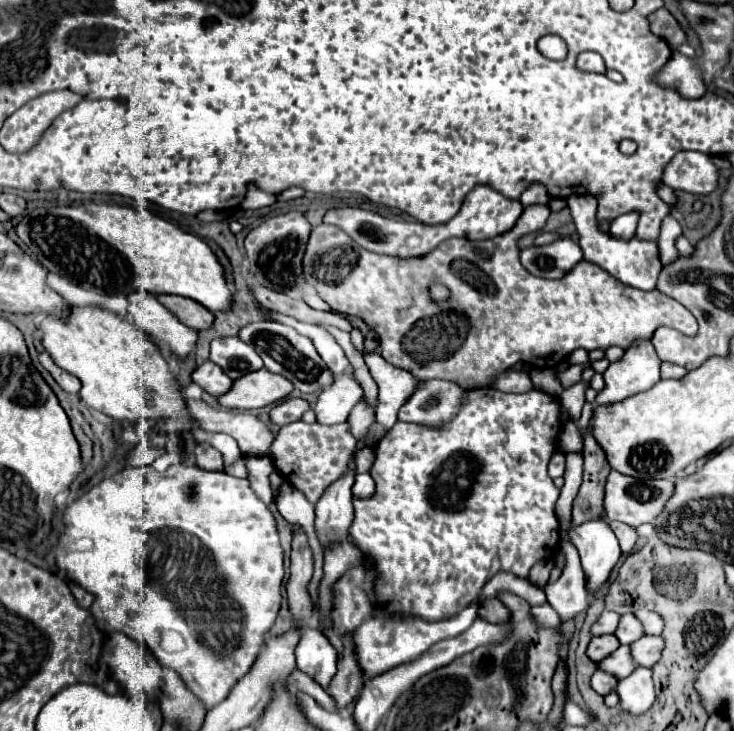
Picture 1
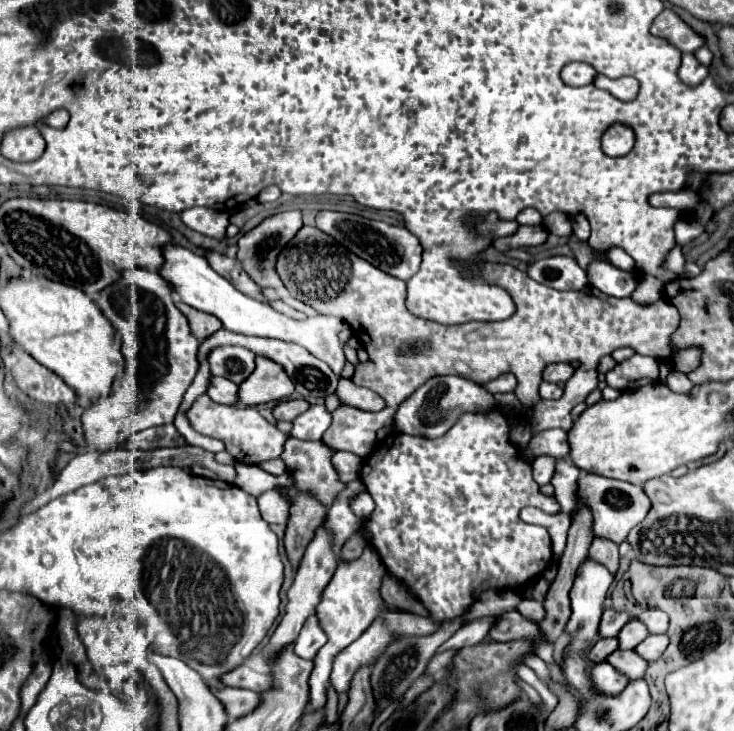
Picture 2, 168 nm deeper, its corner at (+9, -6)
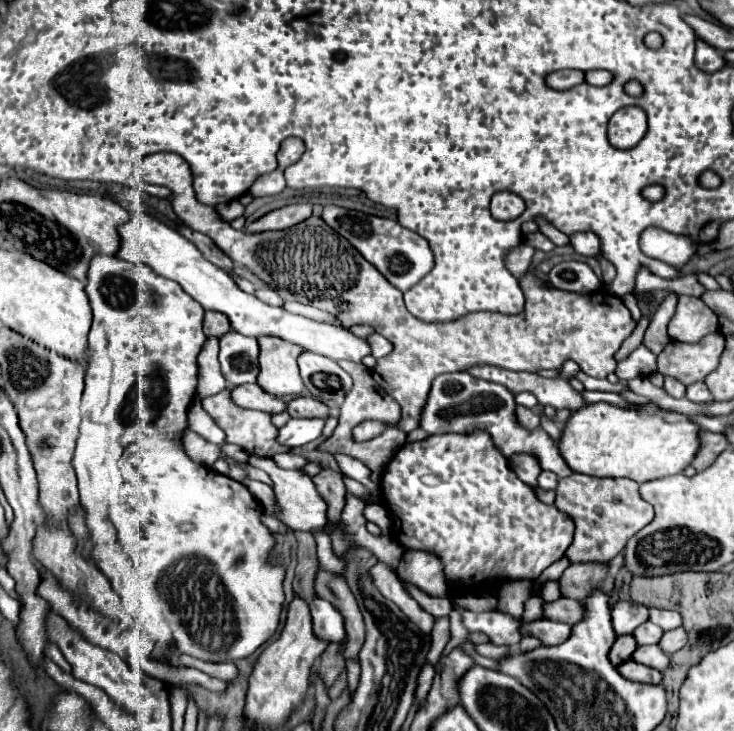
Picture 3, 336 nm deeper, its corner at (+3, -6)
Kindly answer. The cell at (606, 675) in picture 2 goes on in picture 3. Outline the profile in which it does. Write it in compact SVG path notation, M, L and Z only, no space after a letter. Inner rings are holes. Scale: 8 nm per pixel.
M622 662L622 666L616 666L616 670L624 676L624 678L628 678L628 680L632 680L632 682L642 682L642 684L660 684L660 680L662 680L662 674L658 672L658 670L652 670L652 668L648 668L648 666L642 666L642 664L638 664L638 662Z

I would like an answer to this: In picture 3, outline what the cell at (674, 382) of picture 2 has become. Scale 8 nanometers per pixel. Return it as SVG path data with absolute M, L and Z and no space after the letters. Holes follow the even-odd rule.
M704 382L690 384L686 388L686 398L692 400L692 402L708 402L708 400L712 400L712 396L710 396L710 392L708 392L708 388L706 388Z

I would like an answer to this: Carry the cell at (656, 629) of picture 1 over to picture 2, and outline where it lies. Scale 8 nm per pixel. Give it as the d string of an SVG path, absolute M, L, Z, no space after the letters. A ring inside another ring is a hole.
M652 608L652 610L646 610L646 612L638 614L638 620L648 626L650 634L664 634L668 630L668 624L670 624L668 614L658 610L658 608Z

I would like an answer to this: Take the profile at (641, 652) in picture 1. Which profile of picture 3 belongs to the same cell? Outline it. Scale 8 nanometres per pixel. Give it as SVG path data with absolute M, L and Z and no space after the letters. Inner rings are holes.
M674 628L670 632L664 632L658 646L662 646L662 650L666 650L666 654L672 654L676 650L680 650L686 644L686 632L684 628Z

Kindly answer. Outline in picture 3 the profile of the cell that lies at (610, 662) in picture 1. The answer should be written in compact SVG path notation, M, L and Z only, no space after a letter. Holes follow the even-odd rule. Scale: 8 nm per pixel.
M656 644L654 646L638 646L634 650L634 662L640 662L644 666L650 666L654 670L664 670L668 666L668 654L664 654Z

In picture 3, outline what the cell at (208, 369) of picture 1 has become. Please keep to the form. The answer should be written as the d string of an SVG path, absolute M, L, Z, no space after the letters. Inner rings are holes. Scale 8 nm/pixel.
M242 384L242 386L234 386L230 390L230 396L234 398L234 402L242 408L254 408L254 410L264 410L268 414L278 414L282 410L286 410L286 404L280 398L274 398L270 394L266 394L258 384Z

